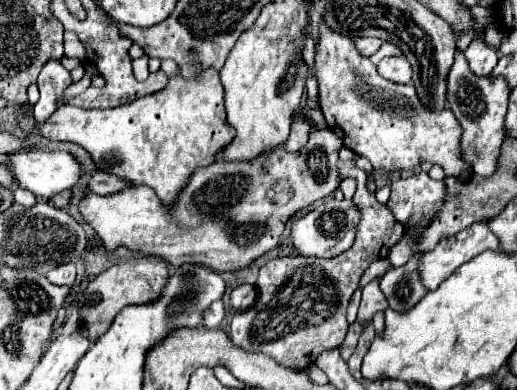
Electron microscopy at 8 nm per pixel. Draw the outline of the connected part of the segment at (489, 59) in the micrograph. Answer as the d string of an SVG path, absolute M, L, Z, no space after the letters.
M477 30L475 34L477 34L475 40L465 50L465 58L475 74L487 76L495 68L495 62L499 60L499 50L491 50L491 46L483 42L483 30Z

